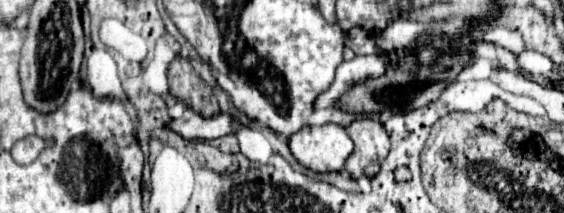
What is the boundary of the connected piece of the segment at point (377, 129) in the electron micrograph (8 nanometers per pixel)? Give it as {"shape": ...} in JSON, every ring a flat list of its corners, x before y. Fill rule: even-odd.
{"shape":[[360,118,354,120,346,130,354,140,354,152,346,160,344,168,350,172,352,178,372,178,380,170,380,162,386,158,390,144,382,122,372,118]]}

